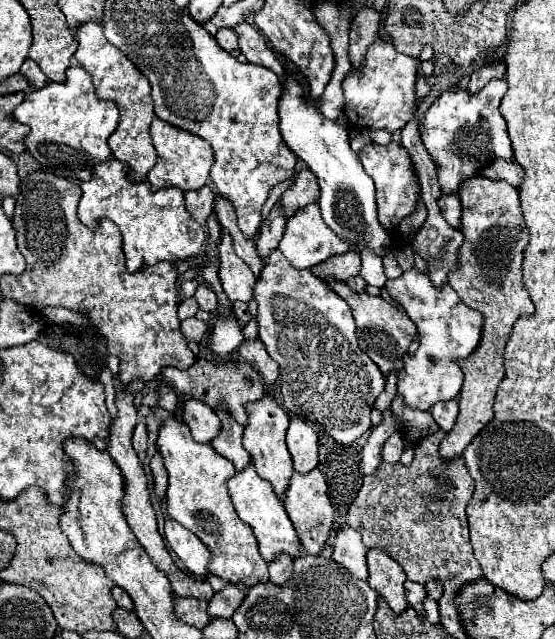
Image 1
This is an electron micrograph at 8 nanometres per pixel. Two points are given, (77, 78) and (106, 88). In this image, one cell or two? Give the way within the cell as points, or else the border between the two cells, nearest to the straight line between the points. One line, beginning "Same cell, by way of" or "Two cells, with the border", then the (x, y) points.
Two cells, with the border (81, 65), (91, 75), (96, 95), (99, 98), (116, 102), (119, 107), (117, 128), (115, 128), (115, 131), (108, 139), (112, 157)

